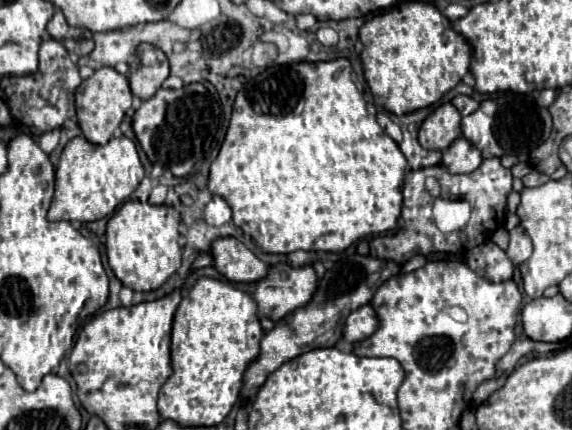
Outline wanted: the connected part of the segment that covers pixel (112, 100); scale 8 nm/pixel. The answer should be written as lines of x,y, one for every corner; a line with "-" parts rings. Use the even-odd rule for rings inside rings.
99,68
95,74
81,82
81,86
75,92
75,107
79,128
83,130
83,136
93,144
105,144
113,130
119,128
127,108
131,108
131,90
127,76
119,74
113,68

